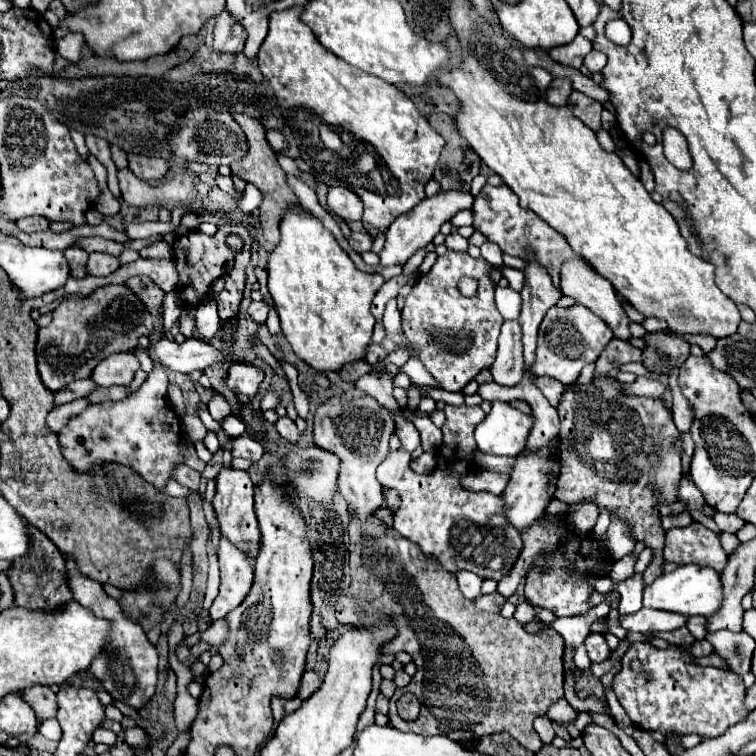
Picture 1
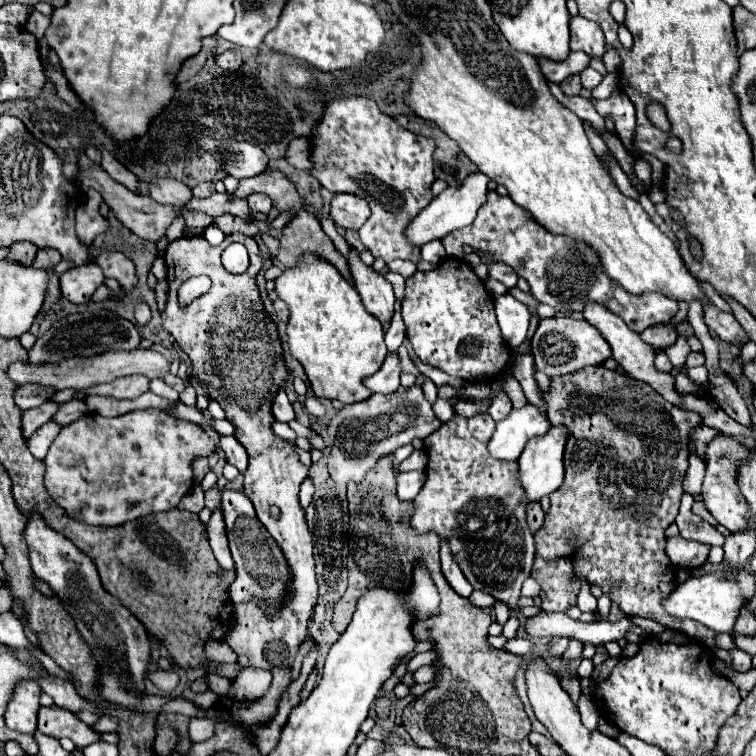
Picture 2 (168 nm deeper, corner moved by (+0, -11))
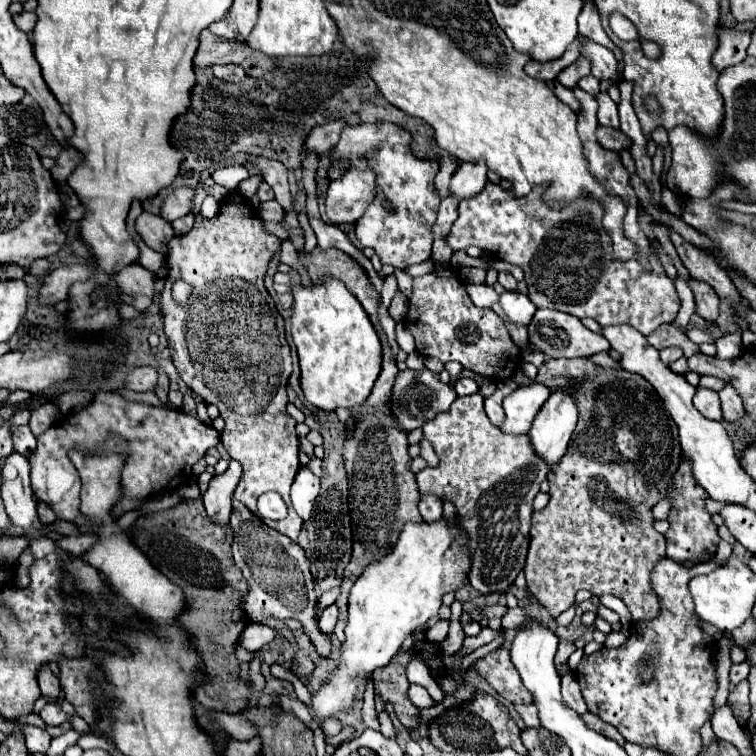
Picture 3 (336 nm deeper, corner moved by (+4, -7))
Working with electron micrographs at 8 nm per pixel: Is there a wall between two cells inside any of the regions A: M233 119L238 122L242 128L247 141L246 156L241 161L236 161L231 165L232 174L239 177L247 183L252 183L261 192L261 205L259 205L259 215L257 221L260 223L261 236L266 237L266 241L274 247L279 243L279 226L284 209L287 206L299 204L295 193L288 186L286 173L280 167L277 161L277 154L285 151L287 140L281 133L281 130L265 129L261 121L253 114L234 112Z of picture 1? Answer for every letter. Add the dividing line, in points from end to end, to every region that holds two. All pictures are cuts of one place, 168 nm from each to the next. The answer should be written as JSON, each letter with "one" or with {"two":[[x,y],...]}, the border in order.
{"A":{"two":[[265,129],[265,140],[276,152]]}}

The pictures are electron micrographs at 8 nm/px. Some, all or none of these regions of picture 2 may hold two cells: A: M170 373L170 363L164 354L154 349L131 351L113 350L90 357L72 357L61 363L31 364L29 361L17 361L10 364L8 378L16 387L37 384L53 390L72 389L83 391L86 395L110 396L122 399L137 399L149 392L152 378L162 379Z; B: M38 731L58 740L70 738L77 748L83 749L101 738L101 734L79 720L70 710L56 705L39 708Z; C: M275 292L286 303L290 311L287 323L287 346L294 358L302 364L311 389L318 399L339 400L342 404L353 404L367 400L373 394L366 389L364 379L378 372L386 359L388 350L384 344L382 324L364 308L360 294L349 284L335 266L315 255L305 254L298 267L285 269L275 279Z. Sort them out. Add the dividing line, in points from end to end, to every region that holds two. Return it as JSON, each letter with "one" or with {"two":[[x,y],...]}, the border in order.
{"A":{"two":[[150,379],[146,375],[133,373],[114,378],[111,381],[97,383],[83,391]]},"B":"one","C":"one"}

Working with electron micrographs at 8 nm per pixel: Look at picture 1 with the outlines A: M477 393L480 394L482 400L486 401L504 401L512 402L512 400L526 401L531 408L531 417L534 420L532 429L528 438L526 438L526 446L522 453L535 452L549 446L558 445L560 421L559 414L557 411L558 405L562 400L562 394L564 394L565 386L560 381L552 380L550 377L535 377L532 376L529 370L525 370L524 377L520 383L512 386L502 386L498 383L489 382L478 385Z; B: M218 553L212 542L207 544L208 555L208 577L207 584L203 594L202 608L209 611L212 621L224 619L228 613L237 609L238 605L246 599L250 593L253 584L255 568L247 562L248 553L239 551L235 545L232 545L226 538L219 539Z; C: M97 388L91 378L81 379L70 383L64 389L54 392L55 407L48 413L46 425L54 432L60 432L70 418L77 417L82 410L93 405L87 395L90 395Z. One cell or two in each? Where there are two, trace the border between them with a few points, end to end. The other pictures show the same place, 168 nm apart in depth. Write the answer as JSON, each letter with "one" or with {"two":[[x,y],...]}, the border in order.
{"A":{"two":[[533,376],[532,381],[545,398],[557,407]]},"B":{"two":[[217,553],[220,578],[219,589],[209,610]]},"C":{"two":[[86,398],[78,397],[56,405]]}}

